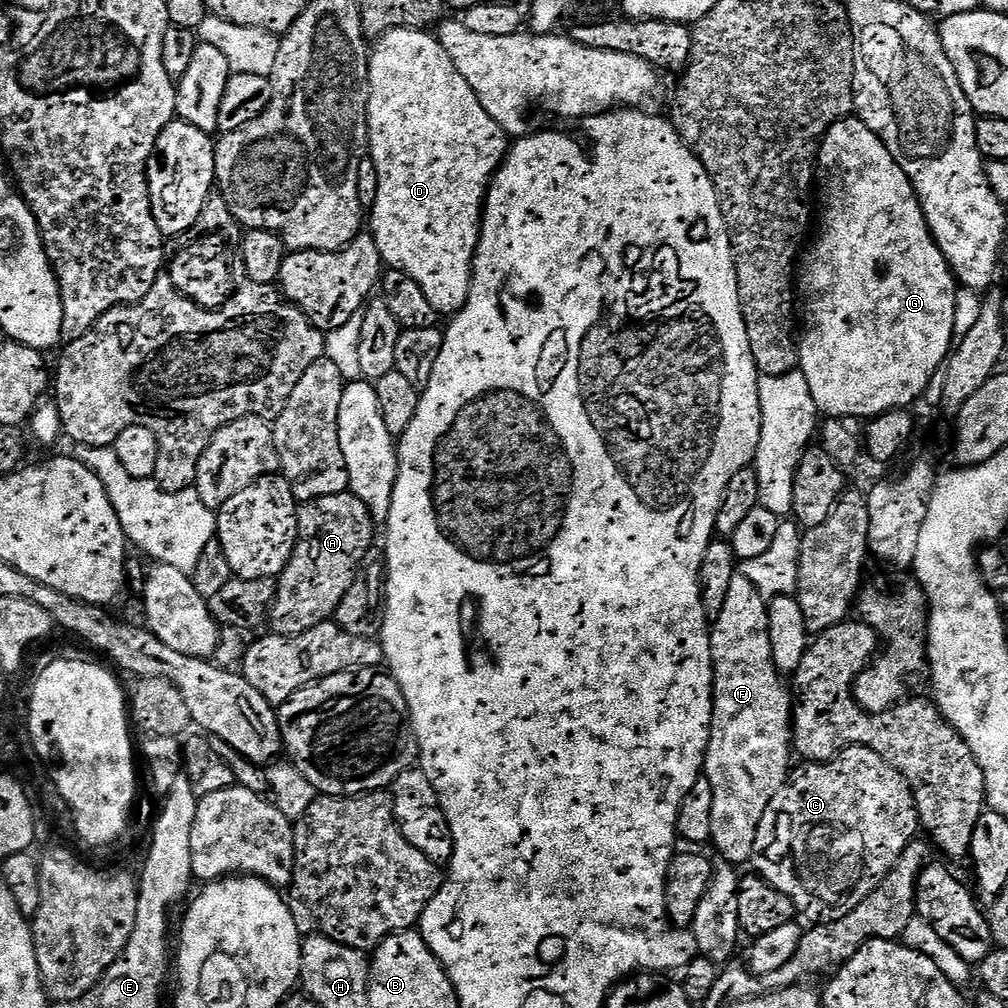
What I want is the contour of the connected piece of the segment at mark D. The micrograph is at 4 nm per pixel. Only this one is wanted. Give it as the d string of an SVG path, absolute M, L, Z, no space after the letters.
M389 28L383 36L375 41L372 48L372 57L366 60L366 91L368 93L368 151L370 163L376 168L376 201L372 203L370 209L370 224L372 228L370 234L380 251L381 261L389 269L405 272L418 282L426 302L441 317L451 318L464 309L466 298L470 294L470 282L472 281L472 260L476 256L476 247L480 241L480 225L482 223L482 213L484 210L484 198L488 194L488 185L492 182L492 177L500 168L500 163L508 154L510 147L509 137L504 135L502 126L482 110L482 102L470 90L466 78L458 74L454 62L444 52L439 39L435 35L427 36L429 33L424 30L414 28Z

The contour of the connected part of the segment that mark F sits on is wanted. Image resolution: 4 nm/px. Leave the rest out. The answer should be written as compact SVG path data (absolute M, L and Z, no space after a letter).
M742 574L732 577L730 586L726 590L726 602L722 602L722 610L715 613L714 619L710 624L710 639L712 641L712 727L708 729L708 749L704 751L704 766L702 769L703 779L710 782L710 790L714 794L714 806L710 810L710 830L712 831L711 847L716 847L716 852L721 856L721 861L727 862L732 866L741 866L754 856L756 846L756 832L760 828L760 823L764 817L766 806L774 798L774 794L783 786L788 779L790 763L788 759L793 759L792 749L792 718L790 709L793 707L794 700L790 695L790 688L787 683L782 681L781 673L777 672L772 661L772 651L770 650L770 638L768 637L768 606L765 597L754 590L754 586L748 578Z

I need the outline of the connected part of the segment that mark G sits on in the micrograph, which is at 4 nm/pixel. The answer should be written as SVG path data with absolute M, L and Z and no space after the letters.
M855 115L846 116L843 120L834 122L828 133L818 145L815 163L818 165L818 196L820 192L820 204L824 209L819 209L818 223L814 228L816 241L812 249L805 251L802 263L798 268L798 312L804 315L804 320L809 328L798 336L798 371L805 378L805 384L809 387L809 396L816 403L817 409L825 417L847 418L846 416L864 416L863 418L875 418L883 416L886 412L903 409L904 404L912 404L921 399L932 375L945 363L949 355L950 347L954 342L955 306L958 288L955 283L944 284L946 277L946 265L944 255L936 245L936 239L924 220L924 212L920 208L920 202L916 199L916 192L912 184L906 178L906 174L894 162L890 150L870 131Z

